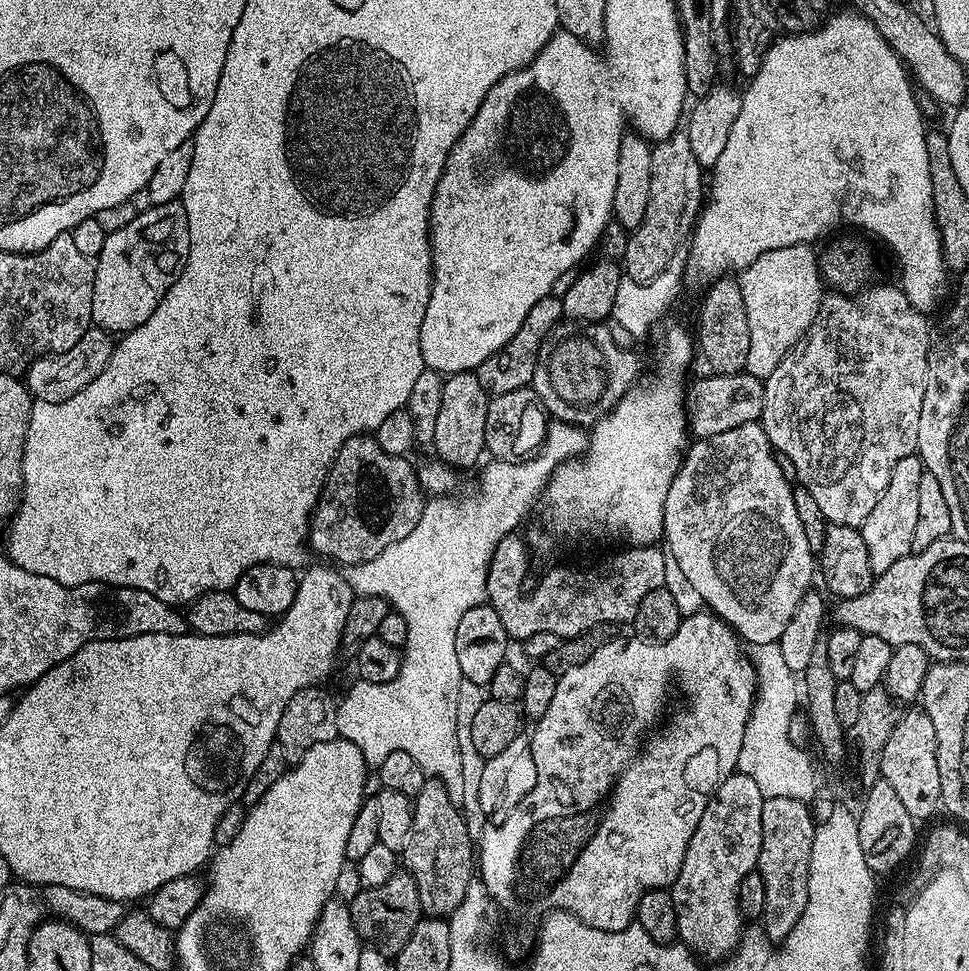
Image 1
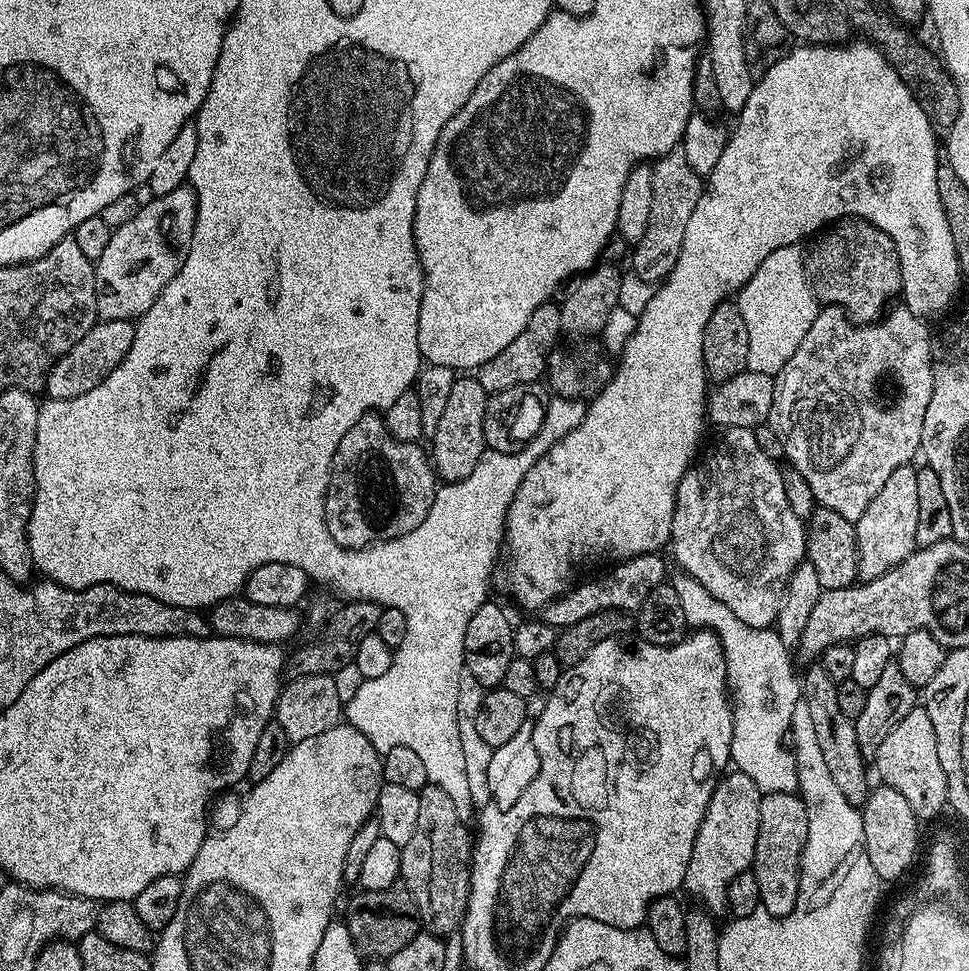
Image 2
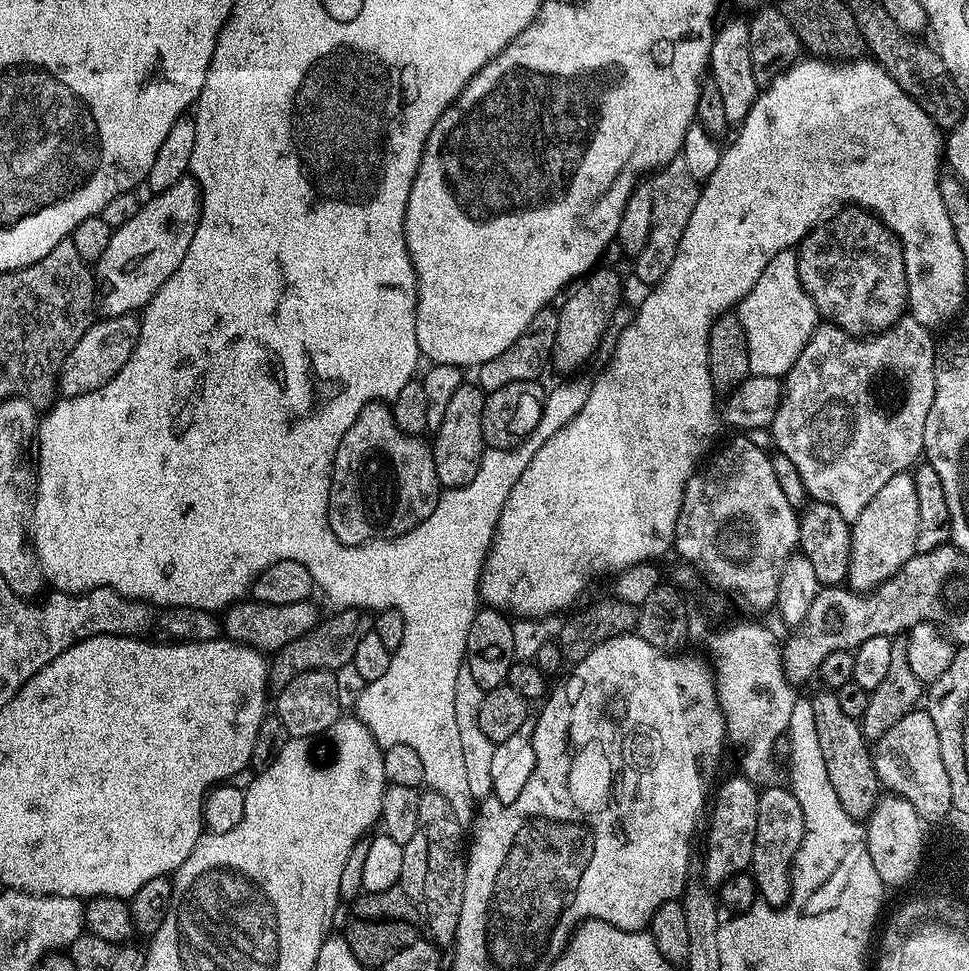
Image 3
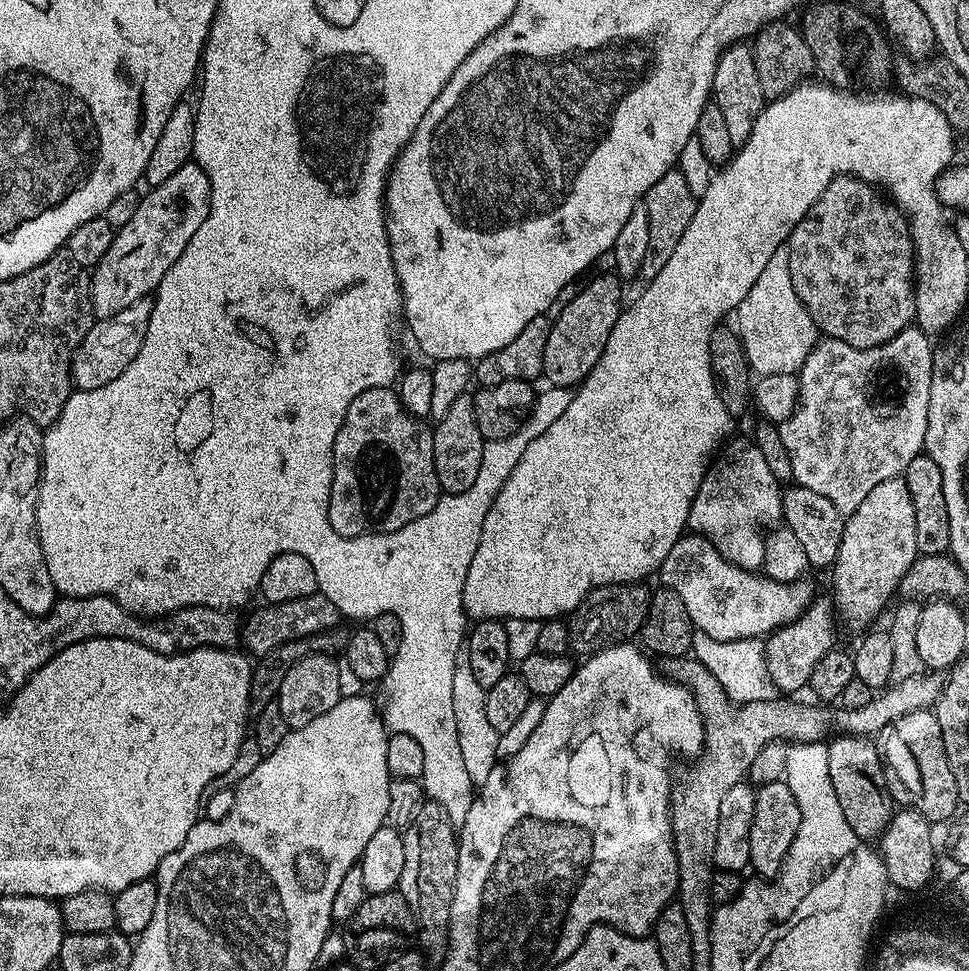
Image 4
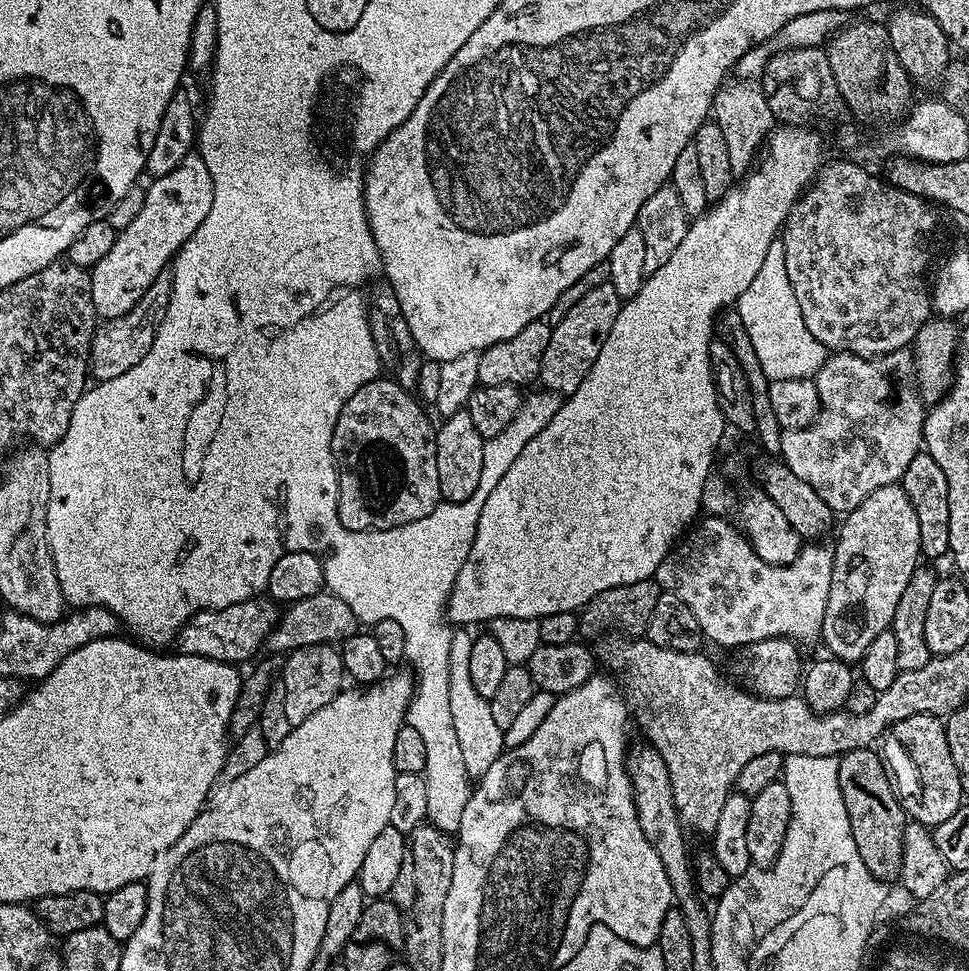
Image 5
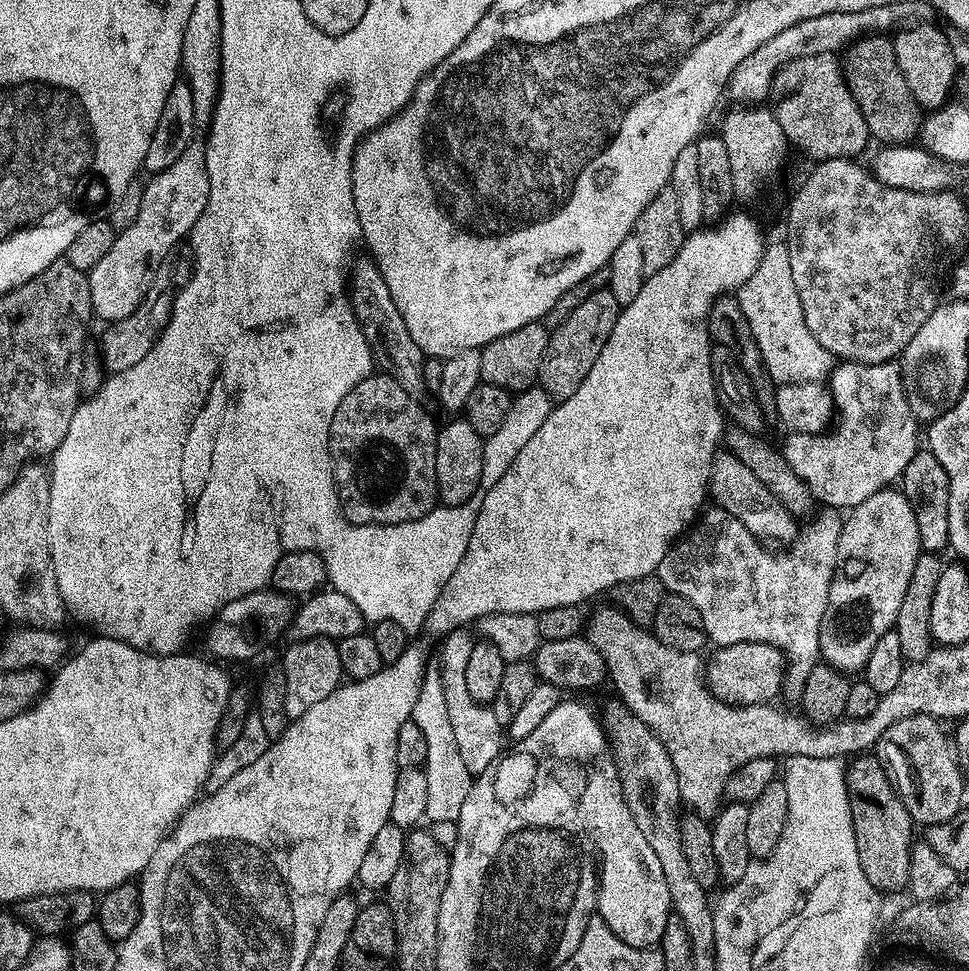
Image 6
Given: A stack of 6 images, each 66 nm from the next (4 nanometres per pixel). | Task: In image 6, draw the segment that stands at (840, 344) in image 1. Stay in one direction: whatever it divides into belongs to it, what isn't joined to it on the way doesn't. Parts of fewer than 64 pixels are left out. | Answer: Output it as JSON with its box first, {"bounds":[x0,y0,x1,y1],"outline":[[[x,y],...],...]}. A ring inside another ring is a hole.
{"bounds":[782,362,918,510],"outline":[[[840,362],[835,365],[830,377],[833,393],[848,392],[848,413],[844,416],[844,429],[841,432],[811,436],[801,432],[788,432],[785,435],[782,451],[790,470],[810,490],[813,501],[837,510],[851,510],[858,507],[870,494],[889,482],[899,481],[903,477],[910,458],[918,451],[916,427],[908,401],[904,395],[904,382],[900,374],[900,365],[896,362],[887,364],[854,364]]]}

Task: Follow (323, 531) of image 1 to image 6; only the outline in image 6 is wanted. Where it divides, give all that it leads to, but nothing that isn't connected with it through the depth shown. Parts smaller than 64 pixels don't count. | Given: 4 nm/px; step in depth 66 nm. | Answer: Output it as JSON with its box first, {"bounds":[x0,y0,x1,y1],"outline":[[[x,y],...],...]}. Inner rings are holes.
{"bounds":[328,374,438,526],"outline":[[[369,374],[364,380],[359,380],[342,398],[342,402],[336,405],[334,418],[328,421],[328,451],[331,463],[334,465],[334,475],[336,477],[336,491],[342,511],[351,523],[354,524],[374,524],[383,526],[385,524],[405,524],[411,520],[422,518],[427,512],[431,512],[437,507],[438,497],[436,494],[436,434],[438,424],[432,421],[432,416],[420,405],[421,401],[417,397],[411,396],[390,374],[376,376]]]}

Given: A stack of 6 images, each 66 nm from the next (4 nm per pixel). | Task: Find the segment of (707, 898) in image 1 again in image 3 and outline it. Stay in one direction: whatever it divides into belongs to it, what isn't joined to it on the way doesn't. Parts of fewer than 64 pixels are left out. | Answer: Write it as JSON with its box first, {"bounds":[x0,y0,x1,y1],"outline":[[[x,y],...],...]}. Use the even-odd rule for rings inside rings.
{"bounds":[703,774,760,882],"outline":[[[735,774],[716,792],[716,809],[708,824],[708,845],[704,848],[703,875],[709,881],[727,882],[745,871],[754,854],[754,830],[758,830],[758,798],[760,792],[747,776]]]}

